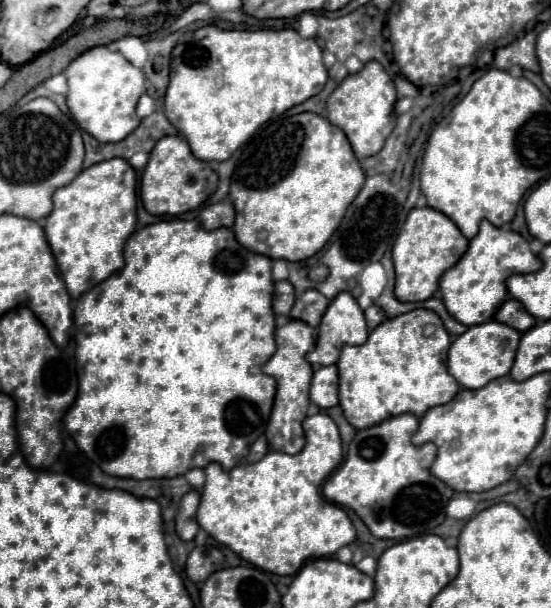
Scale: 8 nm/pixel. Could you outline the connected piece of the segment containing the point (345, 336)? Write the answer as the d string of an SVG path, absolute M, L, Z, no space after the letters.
M339 293L327 307L321 325L319 339L307 361L313 367L335 365L343 345L363 345L367 341L367 323L363 311L351 293Z

